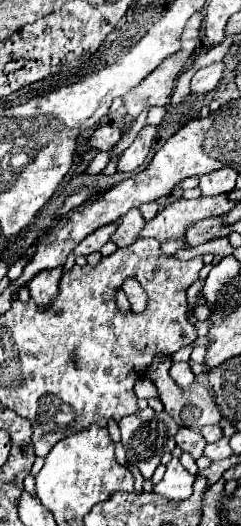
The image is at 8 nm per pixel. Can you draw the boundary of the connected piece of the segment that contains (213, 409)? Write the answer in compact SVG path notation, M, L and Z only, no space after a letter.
M156 358L146 376L156 384L158 394L160 394L160 400L162 400L162 404L164 404L164 410L174 418L174 422L176 422L178 426L192 428L192 430L200 430L200 428L210 426L210 424L220 424L220 422L222 422L222 414L220 414L216 402L212 400L208 388L206 388L204 384L200 384L200 382L194 382L194 384L192 384L190 388L186 388L186 390L180 388L180 386L170 378L170 374L168 374L170 366L172 366L170 358Z

